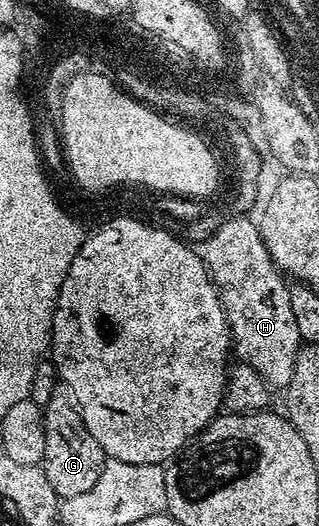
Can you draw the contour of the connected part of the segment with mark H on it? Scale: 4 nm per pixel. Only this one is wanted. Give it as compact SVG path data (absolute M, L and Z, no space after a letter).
M247 215L232 216L223 225L213 230L210 237L201 244L201 256L211 282L219 293L227 322L231 328L234 356L239 356L236 358L242 364L253 367L257 375L267 380L268 386L286 387L289 379L293 379L293 367L301 348L301 338L297 331L297 323L293 323L293 303L288 282L284 274L280 273L273 263L259 234L258 224Z

